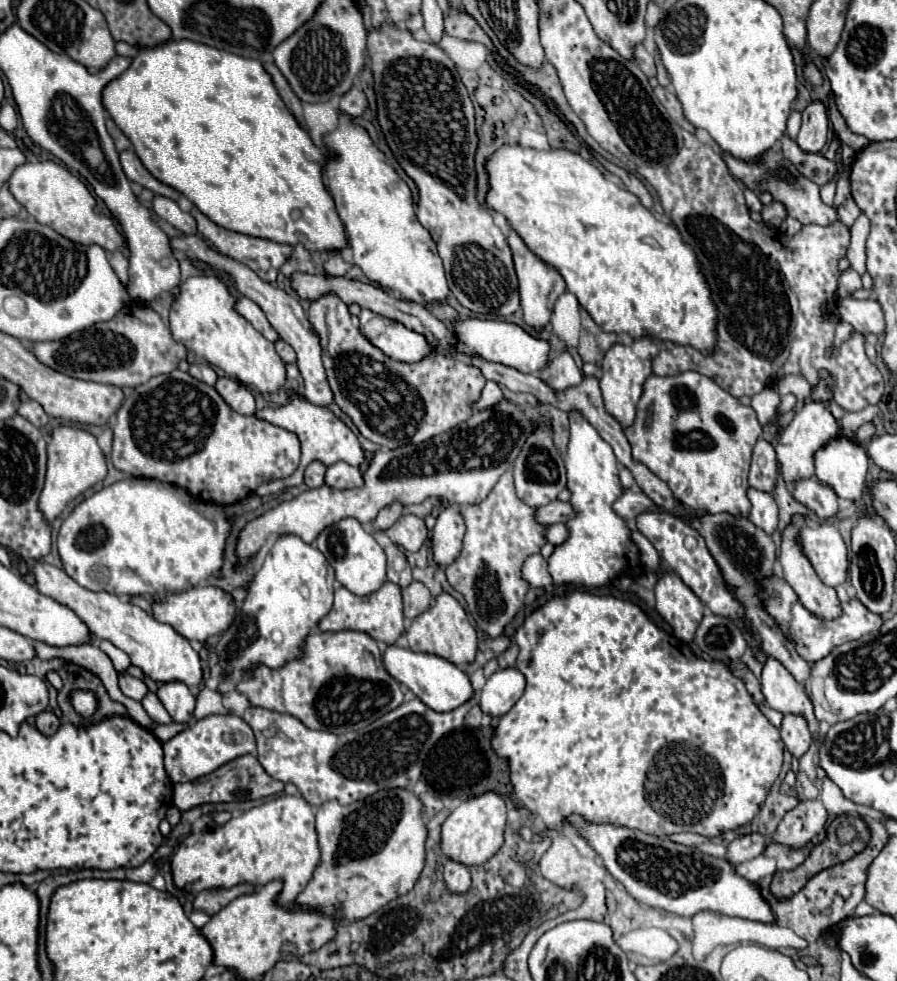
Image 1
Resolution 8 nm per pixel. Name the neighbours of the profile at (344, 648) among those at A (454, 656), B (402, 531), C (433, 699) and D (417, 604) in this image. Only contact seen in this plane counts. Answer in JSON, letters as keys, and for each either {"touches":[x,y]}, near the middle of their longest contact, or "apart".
{"A":"apart","B":"apart","C":{"touches":[390,673]},"D":"apart"}

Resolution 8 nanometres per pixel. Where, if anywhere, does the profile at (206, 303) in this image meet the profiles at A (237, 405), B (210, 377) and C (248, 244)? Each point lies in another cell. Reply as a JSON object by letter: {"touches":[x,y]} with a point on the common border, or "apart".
{"A":{"touches":[240,382]},"B":{"touches":[209,365]},"C":"apart"}

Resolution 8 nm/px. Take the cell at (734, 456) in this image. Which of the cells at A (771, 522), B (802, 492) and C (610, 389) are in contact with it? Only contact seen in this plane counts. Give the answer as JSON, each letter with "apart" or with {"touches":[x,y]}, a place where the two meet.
{"A":{"touches":[749,501]},"B":"apart","C":{"touches":[638,401]}}

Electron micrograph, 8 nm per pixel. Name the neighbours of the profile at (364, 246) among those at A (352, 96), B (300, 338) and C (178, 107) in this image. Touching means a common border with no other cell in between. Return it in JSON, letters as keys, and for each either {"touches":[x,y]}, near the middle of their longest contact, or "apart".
{"A":{"touches":[347,114]},"B":"apart","C":{"touches":[338,215]}}

